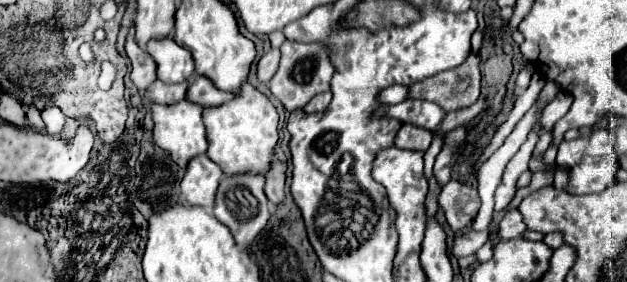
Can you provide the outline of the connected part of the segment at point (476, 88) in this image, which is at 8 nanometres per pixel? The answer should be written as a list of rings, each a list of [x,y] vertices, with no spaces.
[[[470,55],[466,63],[432,75],[430,79],[412,83],[408,87],[408,99],[432,101],[444,111],[456,111],[472,105],[480,95],[480,69],[478,55]]]

